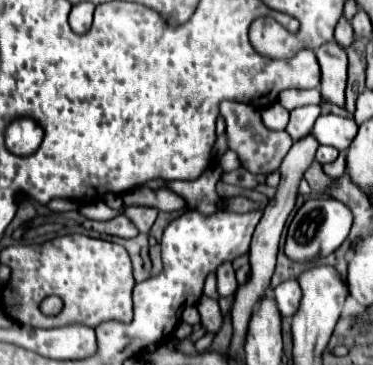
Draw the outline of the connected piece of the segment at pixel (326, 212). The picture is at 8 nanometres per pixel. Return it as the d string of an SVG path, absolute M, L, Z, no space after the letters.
M309 199L295 213L295 217L289 225L289 233L287 233L287 241L285 241L285 255L295 263L307 263L313 259L327 257L347 239L351 225L353 225L353 213L341 201Z

